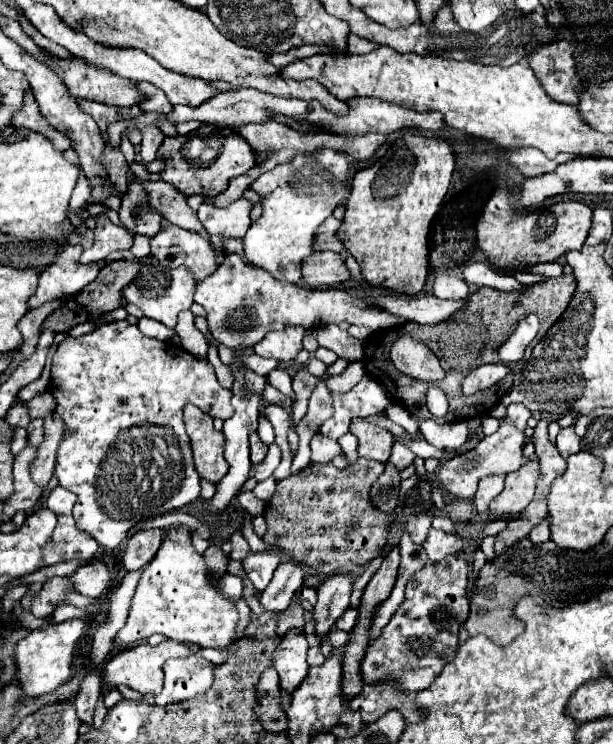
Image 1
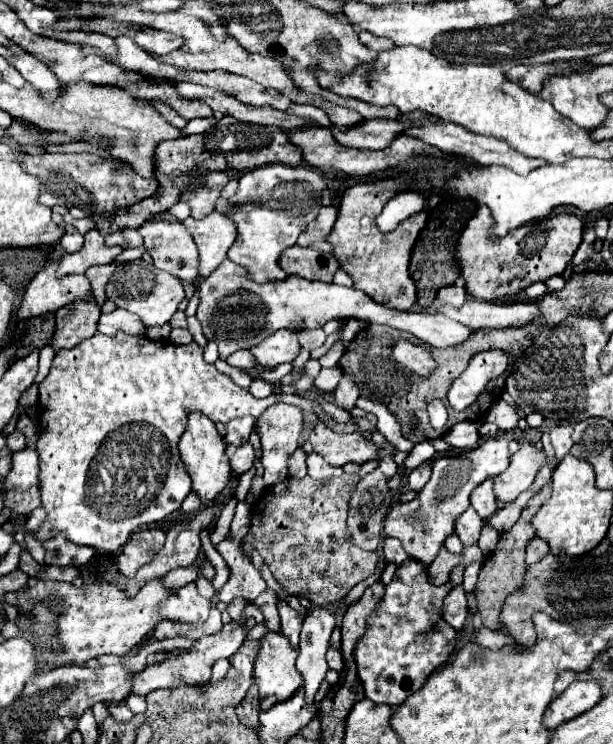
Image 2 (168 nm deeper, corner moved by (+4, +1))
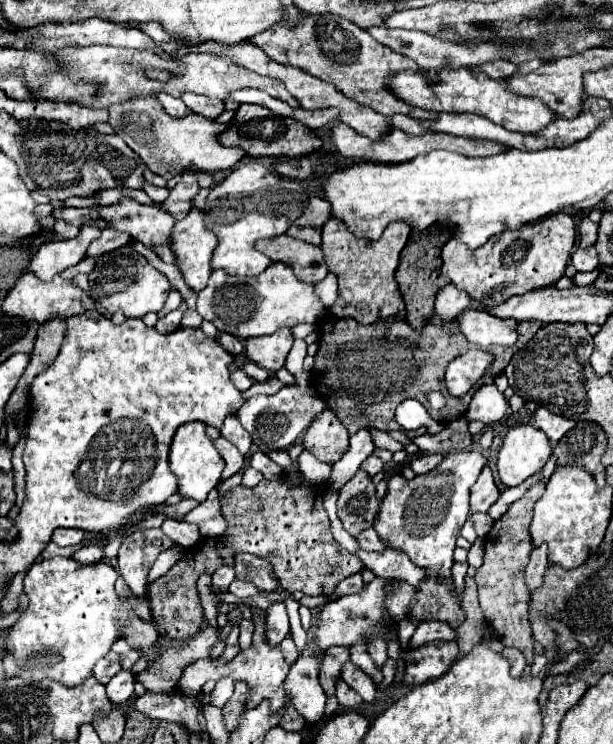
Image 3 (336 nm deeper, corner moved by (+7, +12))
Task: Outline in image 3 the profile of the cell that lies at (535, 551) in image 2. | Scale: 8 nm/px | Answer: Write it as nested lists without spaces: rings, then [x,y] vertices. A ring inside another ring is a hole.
[[[545,544],[535,548],[531,552],[531,560],[525,568],[525,584],[529,588],[529,592],[535,592],[537,588],[543,586],[543,576],[545,576],[545,570],[547,570],[549,562],[547,562],[547,548]]]

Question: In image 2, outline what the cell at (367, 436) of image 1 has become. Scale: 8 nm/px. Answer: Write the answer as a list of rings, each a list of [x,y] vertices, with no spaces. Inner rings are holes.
[[[316,425],[310,433],[310,443],[316,453],[320,453],[330,465],[344,465],[344,463],[366,463],[378,457],[380,449],[364,439],[358,433],[334,433],[324,429],[324,425]]]

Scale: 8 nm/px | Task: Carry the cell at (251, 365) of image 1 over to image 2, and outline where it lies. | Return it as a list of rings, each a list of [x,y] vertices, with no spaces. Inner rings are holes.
[[[246,349],[232,353],[226,361],[228,361],[232,367],[238,367],[238,369],[242,369],[242,371],[250,371],[250,369],[254,369],[254,367],[258,365],[256,357],[254,357],[250,351],[246,351]]]

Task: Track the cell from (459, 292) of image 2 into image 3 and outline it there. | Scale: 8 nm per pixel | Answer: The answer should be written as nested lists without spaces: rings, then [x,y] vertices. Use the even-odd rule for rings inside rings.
[[[447,284],[443,290],[439,290],[435,302],[435,314],[445,326],[451,326],[459,318],[459,314],[465,312],[467,308],[471,308],[467,292],[457,290],[453,284]]]

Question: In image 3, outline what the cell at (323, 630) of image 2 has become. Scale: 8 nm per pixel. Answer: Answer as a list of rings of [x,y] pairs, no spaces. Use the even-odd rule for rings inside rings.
[[[307,644],[303,656],[299,656],[299,660],[291,666],[283,684],[287,698],[307,724],[317,724],[323,718],[323,708],[327,700],[317,676],[319,658],[315,656],[313,644]]]

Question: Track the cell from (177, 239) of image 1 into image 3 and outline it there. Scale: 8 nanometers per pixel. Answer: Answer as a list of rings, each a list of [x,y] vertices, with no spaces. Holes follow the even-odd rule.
[[[123,198],[117,204],[95,204],[99,216],[119,232],[127,232],[133,240],[143,242],[147,248],[169,244],[171,230],[175,226],[173,216],[157,206],[145,206],[137,200]]]

